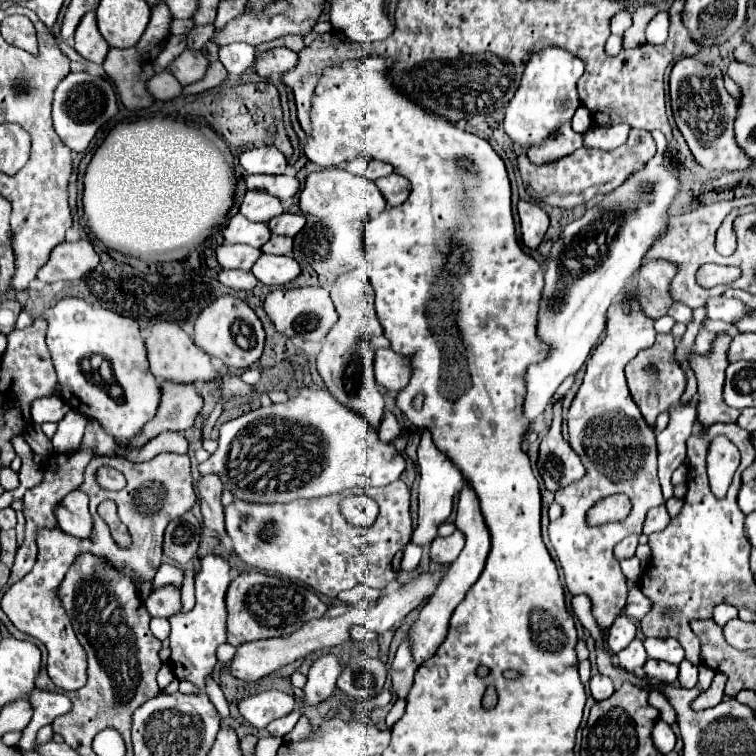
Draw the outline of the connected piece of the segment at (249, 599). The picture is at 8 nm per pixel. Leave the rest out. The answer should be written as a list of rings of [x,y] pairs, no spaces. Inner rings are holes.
[[[242,572],[240,576],[236,576],[226,592],[226,606],[228,642],[232,646],[276,636],[290,636],[296,630],[300,630],[306,622],[322,618],[328,610],[328,606],[310,588],[262,572]]]

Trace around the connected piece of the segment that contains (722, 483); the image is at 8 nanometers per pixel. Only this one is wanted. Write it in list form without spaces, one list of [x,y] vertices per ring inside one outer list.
[[[714,438],[708,454],[708,478],[716,498],[724,498],[740,464],[740,452],[728,438]]]

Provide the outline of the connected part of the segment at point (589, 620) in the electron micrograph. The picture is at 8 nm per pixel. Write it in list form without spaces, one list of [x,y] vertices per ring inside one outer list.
[[[578,594],[578,596],[572,598],[572,610],[574,610],[574,614],[578,616],[578,620],[582,622],[582,626],[584,626],[594,638],[602,636],[600,630],[596,630],[596,626],[594,626],[594,616],[590,614],[590,600],[588,600],[584,594]]]

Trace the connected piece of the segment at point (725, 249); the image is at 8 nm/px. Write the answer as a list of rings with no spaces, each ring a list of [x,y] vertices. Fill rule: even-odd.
[[[750,206],[746,208],[740,208],[740,210],[734,210],[726,216],[726,220],[722,222],[720,230],[718,230],[718,236],[716,236],[716,250],[722,254],[722,256],[730,256],[734,250],[736,250],[736,232],[734,232],[734,220],[736,216],[742,216],[750,212]]]

